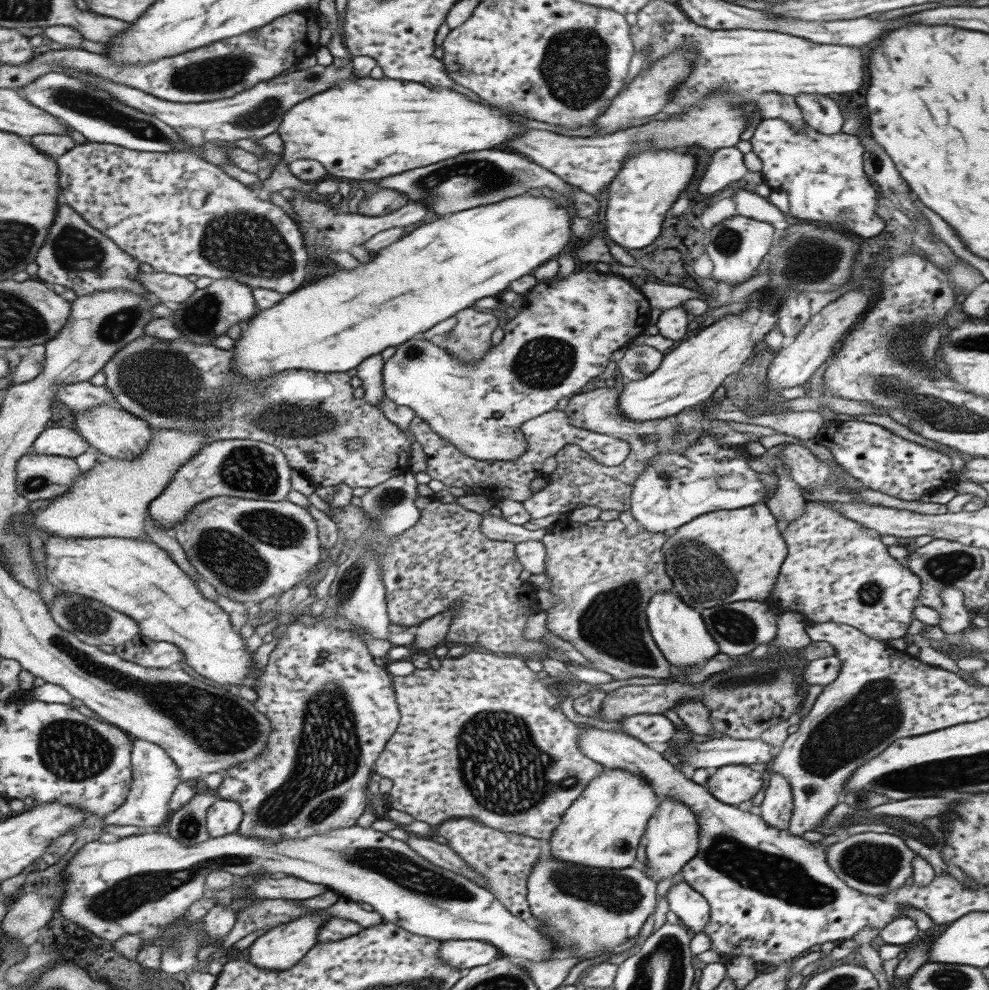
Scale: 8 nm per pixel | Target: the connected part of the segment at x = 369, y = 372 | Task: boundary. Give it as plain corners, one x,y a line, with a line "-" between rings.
379,354
371,355
361,362
352,372
361,380
361,398
375,408
380,406
380,400
384,397
382,387
382,363

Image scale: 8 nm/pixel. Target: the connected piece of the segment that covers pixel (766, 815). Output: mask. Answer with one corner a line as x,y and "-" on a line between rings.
769,771
763,800
755,810
765,824
777,830
787,830
792,813
792,794
787,779
778,772

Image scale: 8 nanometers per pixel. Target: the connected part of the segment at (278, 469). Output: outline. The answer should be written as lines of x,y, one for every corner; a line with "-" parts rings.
242,439
213,441
177,472
165,492
153,500
148,515
173,532
174,526
189,518
197,504
216,496
280,502
287,498
289,491
294,490
292,470
288,458
277,445

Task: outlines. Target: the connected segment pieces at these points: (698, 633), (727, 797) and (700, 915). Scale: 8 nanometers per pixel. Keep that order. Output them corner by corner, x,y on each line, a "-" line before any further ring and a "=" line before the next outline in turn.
672,590
655,593
644,611
648,631
655,646
661,651
664,659
675,668
701,668
707,660
719,653
718,644
705,628
700,613
681,602
=
748,765
720,766
710,772
706,780
707,790
723,804
738,805
750,801
759,792
764,784
761,775
=
680,881
671,885
664,896
668,909
693,935
705,930
705,924
709,922
709,906
701,894
694,891
685,881

